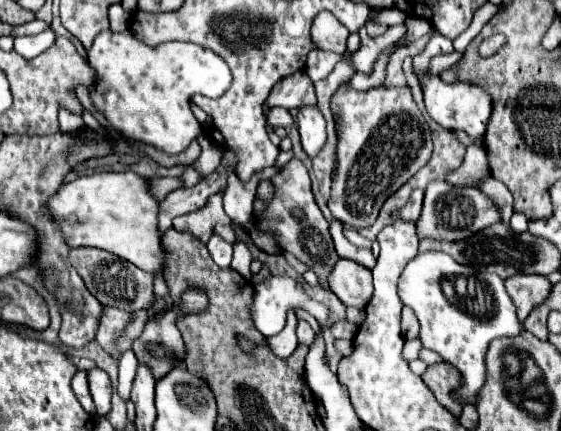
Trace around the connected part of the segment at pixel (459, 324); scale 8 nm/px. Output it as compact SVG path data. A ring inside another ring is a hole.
M428 250L416 254L408 262L398 280L398 290L402 302L418 316L420 340L424 348L442 354L446 362L462 372L462 388L454 390L456 400L474 404L486 378L484 354L488 342L498 336L516 336L522 330L522 324L516 318L516 308L504 288L504 280L498 274L470 270L468 266L454 262L454 258L446 252ZM442 278L448 278L454 284L452 296L442 292Z

